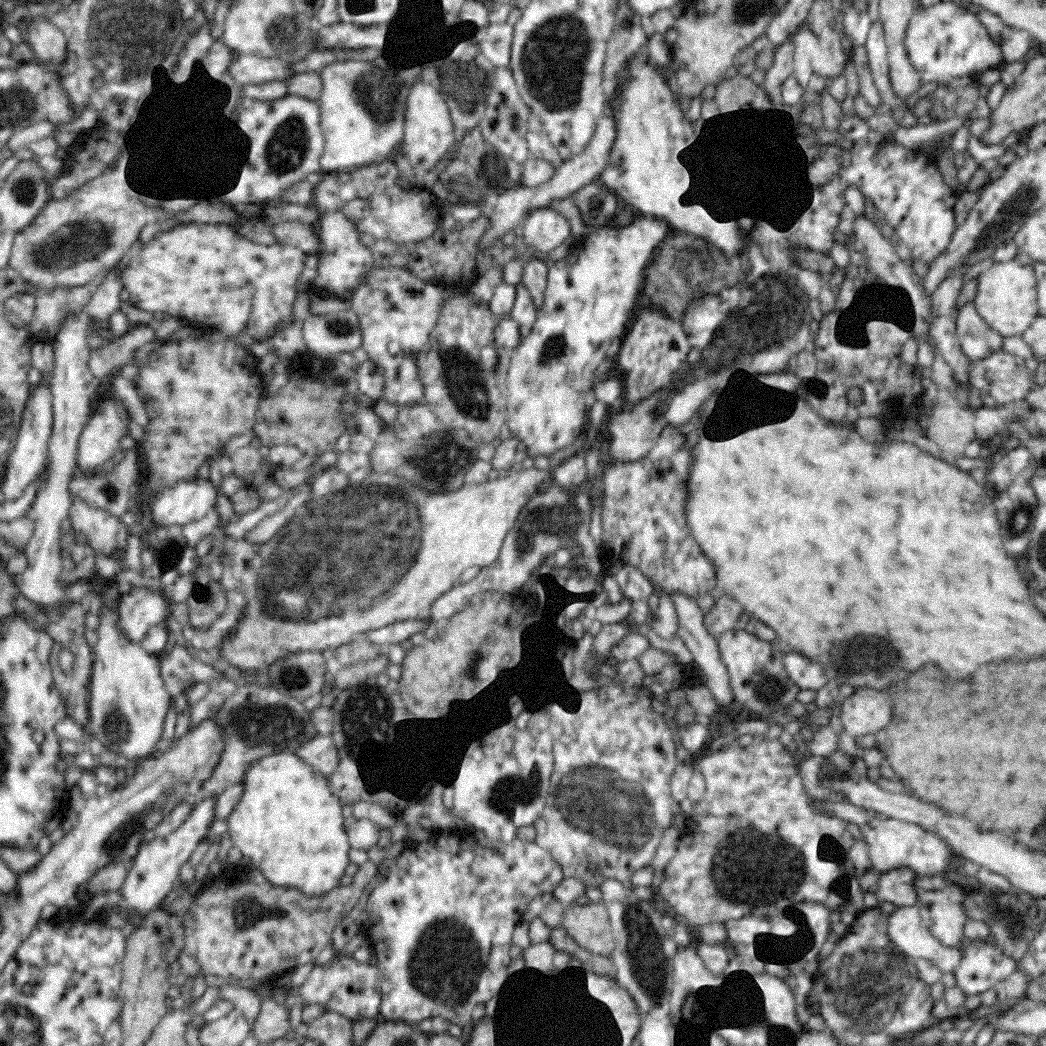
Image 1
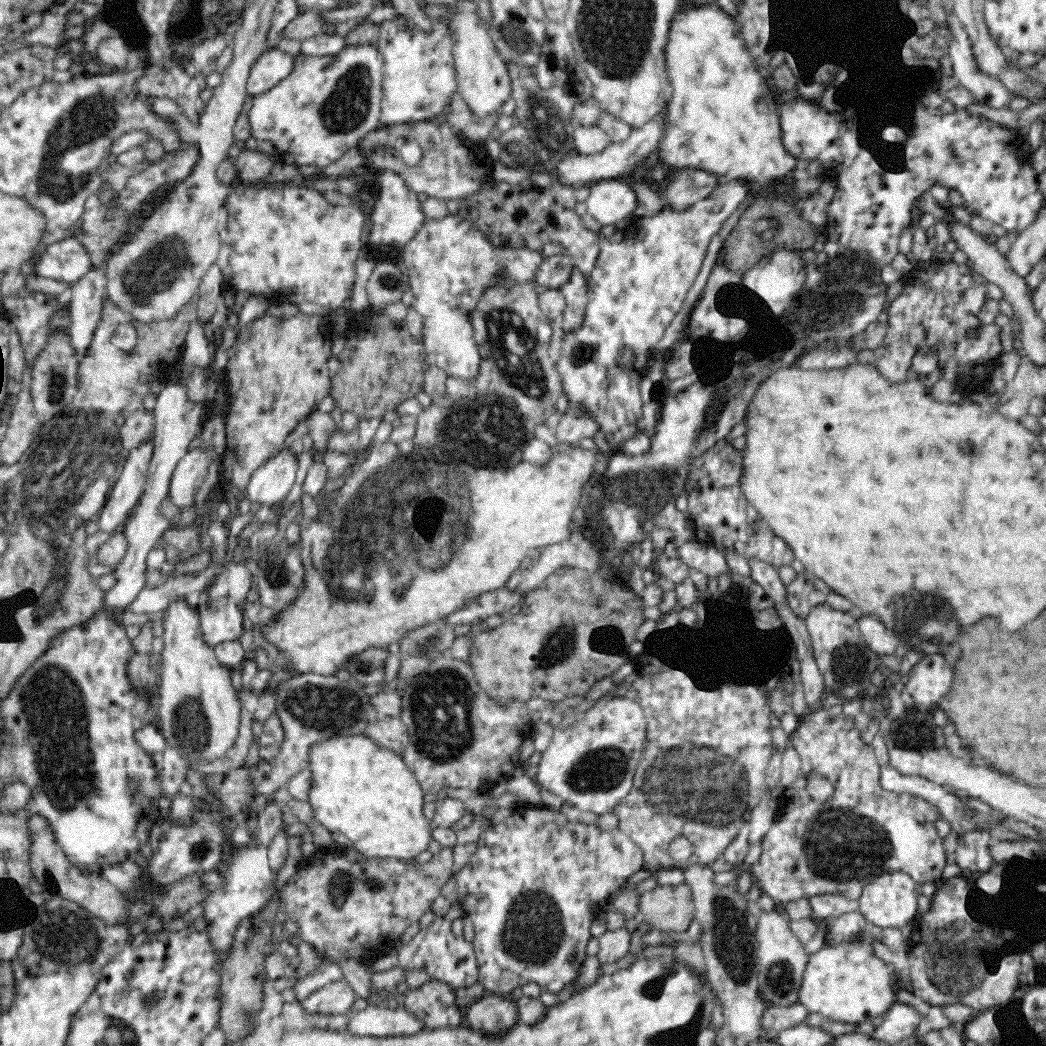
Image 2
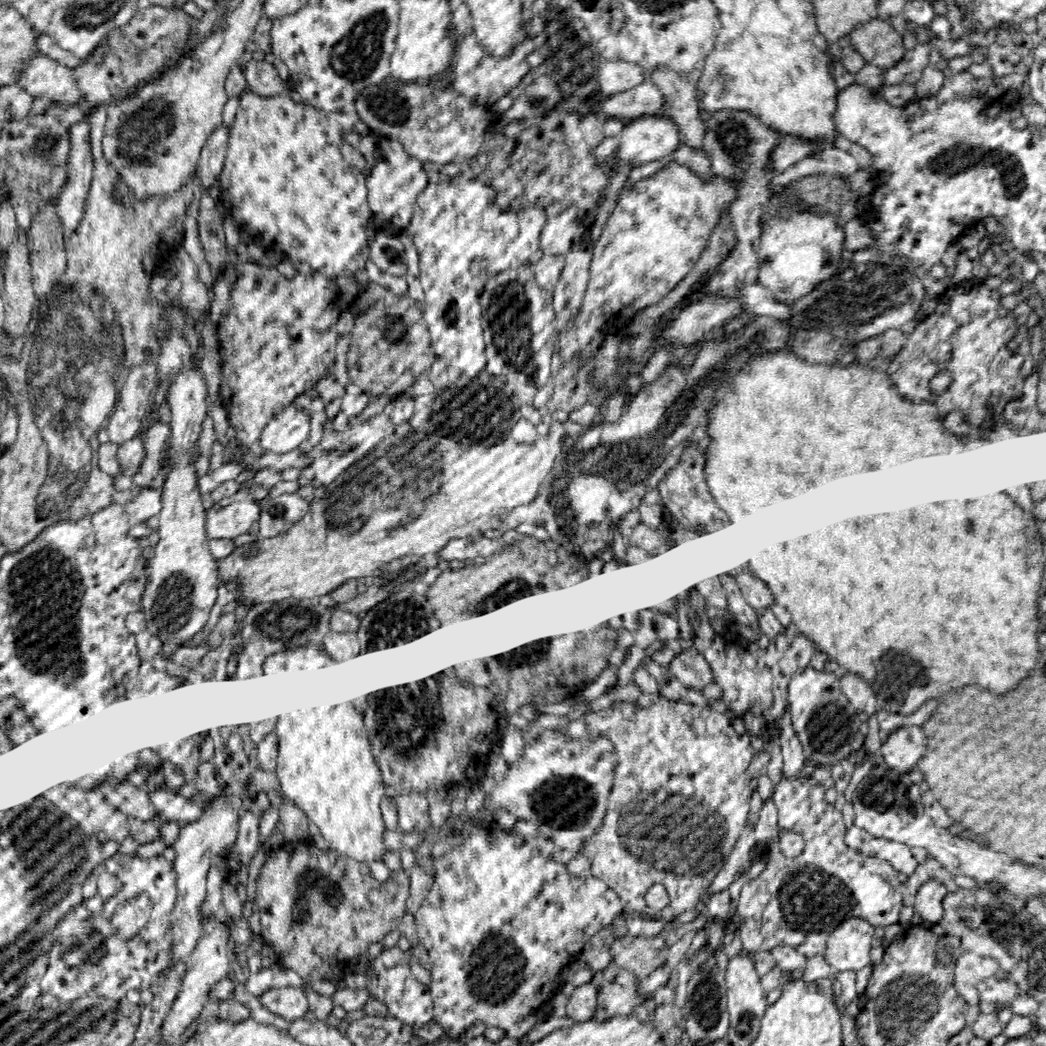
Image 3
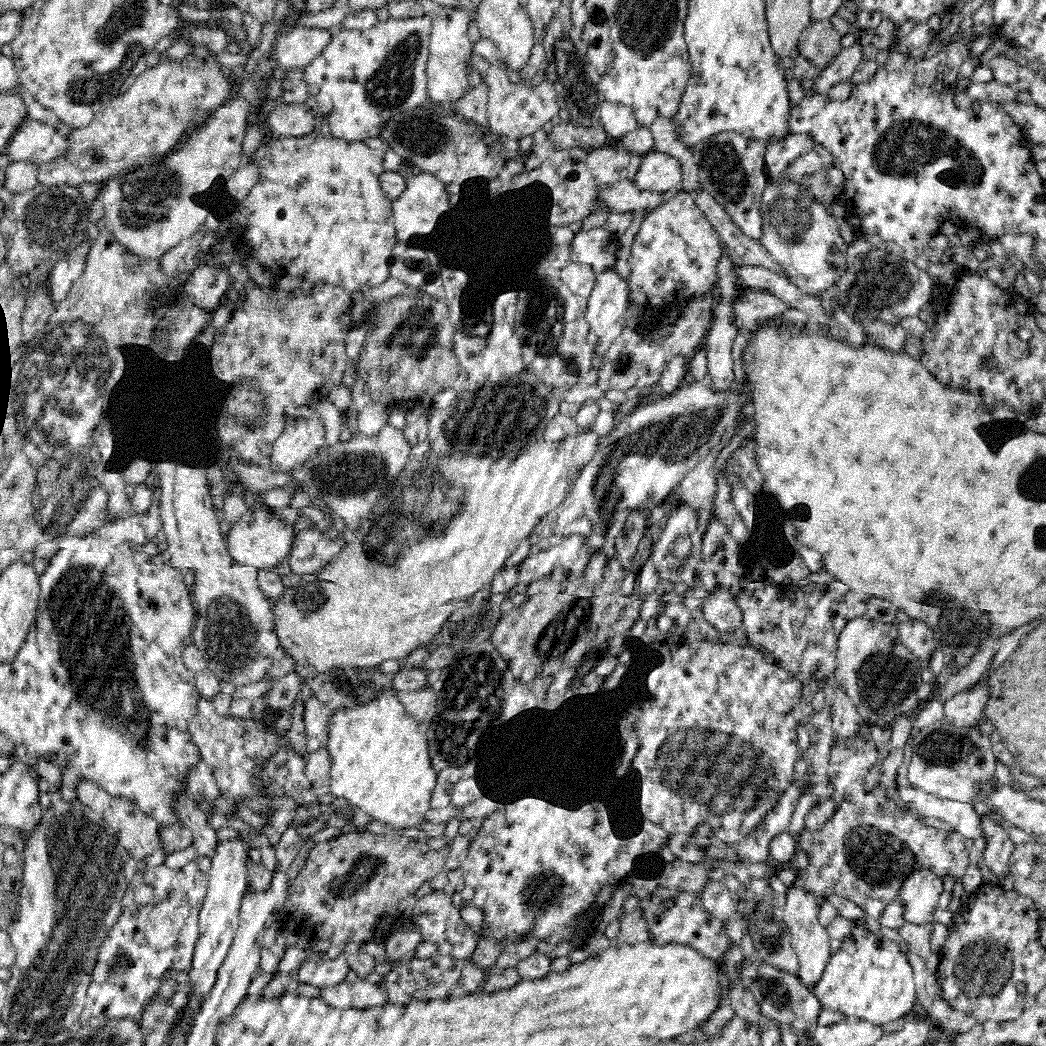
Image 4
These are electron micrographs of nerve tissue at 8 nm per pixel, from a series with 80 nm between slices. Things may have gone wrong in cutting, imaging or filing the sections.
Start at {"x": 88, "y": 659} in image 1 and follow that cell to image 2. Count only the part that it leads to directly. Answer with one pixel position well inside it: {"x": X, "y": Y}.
{"x": 143, "y": 673}

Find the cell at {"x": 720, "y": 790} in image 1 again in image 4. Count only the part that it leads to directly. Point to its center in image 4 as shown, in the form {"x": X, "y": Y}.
{"x": 874, "y": 842}

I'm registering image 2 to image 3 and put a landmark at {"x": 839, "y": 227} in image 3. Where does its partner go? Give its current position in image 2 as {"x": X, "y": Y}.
{"x": 801, "y": 239}

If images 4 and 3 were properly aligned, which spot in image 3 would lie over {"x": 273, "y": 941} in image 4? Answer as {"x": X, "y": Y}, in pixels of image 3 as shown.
{"x": 237, "y": 959}

